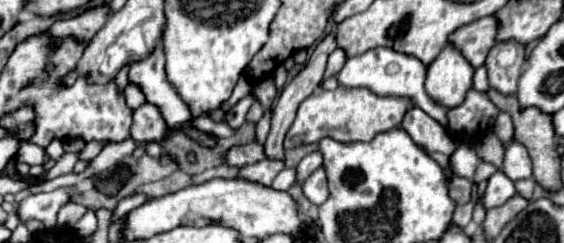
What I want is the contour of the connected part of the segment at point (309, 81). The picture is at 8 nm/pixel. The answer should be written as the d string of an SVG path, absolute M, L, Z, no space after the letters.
M334 31L330 33L330 35L326 35L318 45L316 45L316 49L314 49L314 53L312 53L312 57L308 59L308 63L304 65L304 69L284 87L284 91L280 93L280 97L278 97L278 101L276 101L276 109L274 109L274 115L272 115L272 127L270 127L270 135L268 135L268 139L266 139L266 157L270 157L270 159L282 159L284 157L284 153L282 153L282 141L284 141L284 135L286 135L286 131L290 129L290 125L292 125L292 121L294 121L294 117L296 117L296 111L298 111L298 107L300 107L300 103L306 99L306 97L310 97L320 85L322 85L322 81L324 81L324 69L326 69L326 61L328 61L328 55L336 49L338 45L336 45L336 35L334 35Z

